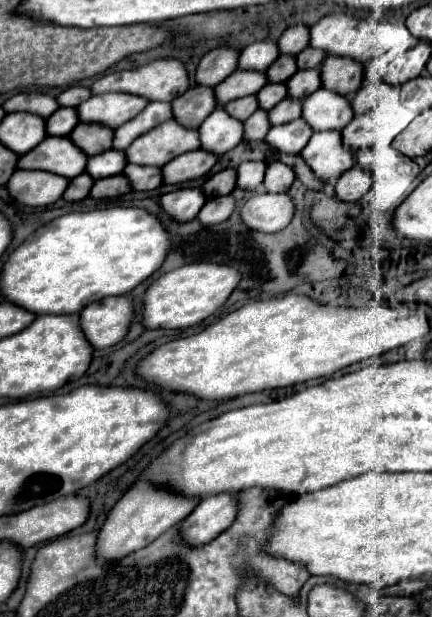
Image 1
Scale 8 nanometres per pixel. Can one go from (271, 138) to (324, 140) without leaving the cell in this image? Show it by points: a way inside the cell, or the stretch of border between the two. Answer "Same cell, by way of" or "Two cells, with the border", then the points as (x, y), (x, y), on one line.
Two cells, with the border (300, 154), (302, 152), (302, 149), (304, 149), (304, 147), (306, 147), (306, 145), (309, 143), (310, 137), (315, 132)

